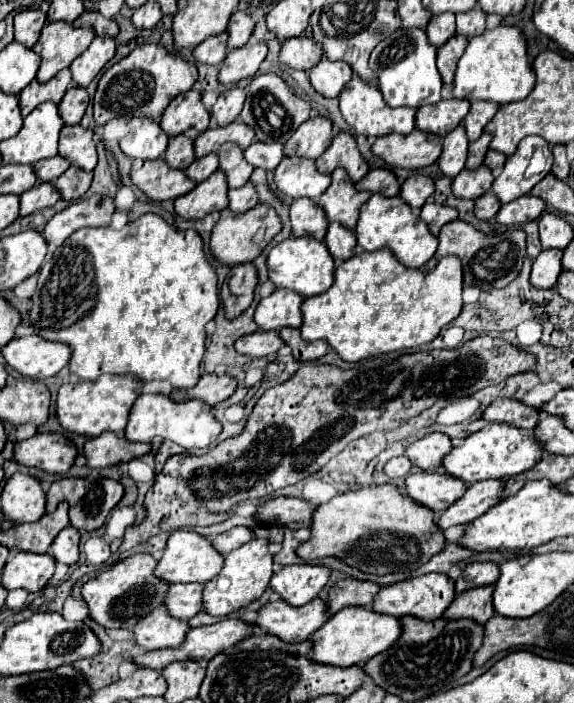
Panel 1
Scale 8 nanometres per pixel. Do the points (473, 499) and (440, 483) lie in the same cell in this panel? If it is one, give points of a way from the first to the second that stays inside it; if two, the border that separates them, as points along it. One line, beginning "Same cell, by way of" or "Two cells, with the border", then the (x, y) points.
Two cells, with the border (435, 515), (441, 514), (446, 508), (453, 505), (457, 499), (460, 499), (467, 490), (467, 485)

